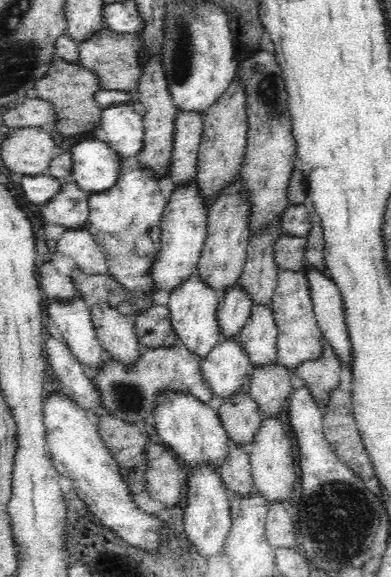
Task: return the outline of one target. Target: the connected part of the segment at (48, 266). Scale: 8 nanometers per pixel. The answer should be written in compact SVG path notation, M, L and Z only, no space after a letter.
M52 262L42 264L38 276L41 288L49 302L68 303L81 298L71 278L62 275Z

